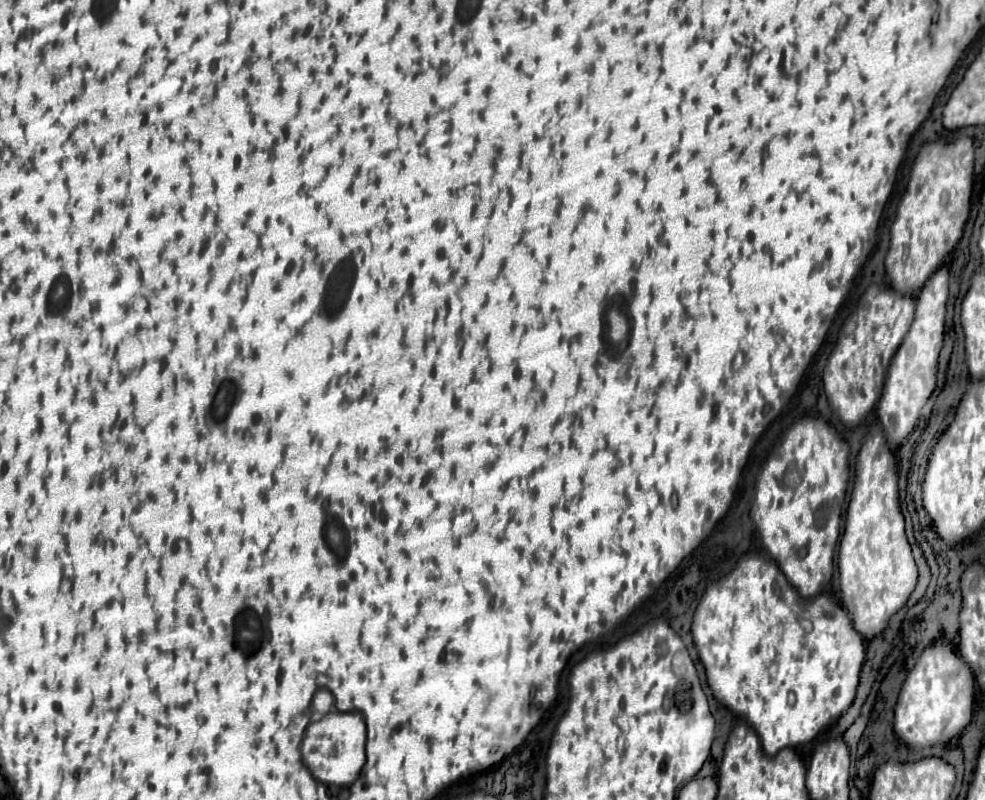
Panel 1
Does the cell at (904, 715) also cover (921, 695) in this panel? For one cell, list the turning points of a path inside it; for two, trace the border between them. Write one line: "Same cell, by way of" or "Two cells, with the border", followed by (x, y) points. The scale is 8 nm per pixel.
Same cell, by way of (918, 708)

